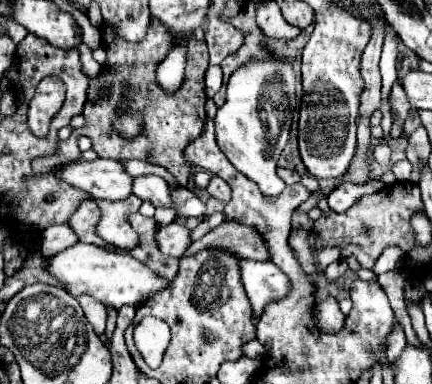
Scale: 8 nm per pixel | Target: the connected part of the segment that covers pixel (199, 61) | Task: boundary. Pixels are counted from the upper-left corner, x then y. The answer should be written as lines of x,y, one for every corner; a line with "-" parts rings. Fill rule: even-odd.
151,19
151,27
145,41
137,45
131,45
115,37
111,31
105,31
101,47
107,51
109,73
89,83
89,95
83,109
87,125
85,129
75,129
67,141
59,141
59,147
55,153
35,159
35,163
31,163
35,175
43,175
51,171
55,165
61,165
61,163
67,165
71,163
71,159
79,159
77,137
87,135
93,141
93,151
99,157
117,159
117,161
119,159
141,159
141,161
149,159
151,163
165,167
177,179
181,187
187,187
191,167
183,161
183,149
191,139
195,139
203,131
203,125
207,119
205,117
205,101
207,101
205,71
209,67
209,53
205,43
199,43
195,41
195,37
191,37
187,41
187,71
185,71
183,87
175,95
167,95
165,91
159,89
155,81
155,67
167,55
171,43
173,43
171,35
157,19
-
123,109
141,111
145,115
145,129
135,139
121,139
111,129
111,119
115,111
123,111

